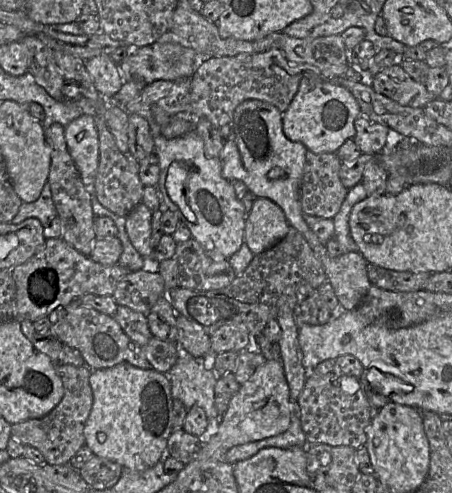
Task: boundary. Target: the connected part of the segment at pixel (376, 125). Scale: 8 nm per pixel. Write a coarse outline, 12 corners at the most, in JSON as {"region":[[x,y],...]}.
{"region":[[361,113],[353,137],[362,153],[379,154],[389,128]]}

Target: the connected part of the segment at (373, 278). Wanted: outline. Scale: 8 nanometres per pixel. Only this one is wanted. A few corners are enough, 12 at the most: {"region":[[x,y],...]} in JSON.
{"region":[[367,264],[372,285],[398,292],[423,290],[431,274]]}

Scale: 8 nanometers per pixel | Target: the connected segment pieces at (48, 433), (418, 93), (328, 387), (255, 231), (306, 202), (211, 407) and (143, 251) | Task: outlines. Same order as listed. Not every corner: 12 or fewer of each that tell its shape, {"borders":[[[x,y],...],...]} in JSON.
{"borders":[[[57,364],[64,394],[45,416],[11,425],[11,437],[50,465],[85,445],[92,407],[86,365]],[[398,63],[371,79],[375,92],[404,106],[435,99]],[[308,374],[297,400],[309,445],[359,449],[377,410],[361,379]],[[259,197],[247,216],[244,241],[258,255],[282,240],[283,210]],[[307,149],[304,213],[338,213],[348,193],[336,153]],[[181,353],[167,372],[172,398],[219,423],[212,354]],[[142,202],[126,217],[136,251],[154,264],[150,245],[152,211]]]}

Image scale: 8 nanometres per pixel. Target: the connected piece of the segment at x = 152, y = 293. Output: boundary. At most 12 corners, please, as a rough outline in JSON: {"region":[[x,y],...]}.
{"region":[[160,273],[124,276],[112,295],[146,317],[166,294]]}

